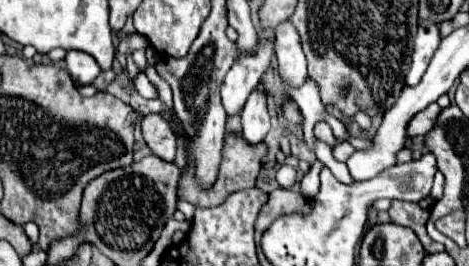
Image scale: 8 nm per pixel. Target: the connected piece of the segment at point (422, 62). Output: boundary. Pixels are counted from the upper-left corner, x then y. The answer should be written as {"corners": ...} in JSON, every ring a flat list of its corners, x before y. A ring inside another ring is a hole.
{"corners":[[430,18,420,22,418,31,414,39,414,49,412,52,412,68,406,76,406,84,408,86,414,86,420,82,424,70,428,68,428,62,430,58,434,56,436,48,440,46,440,24,438,22,432,22]]}

